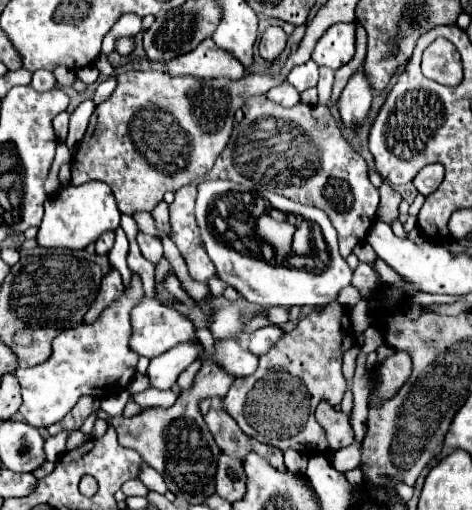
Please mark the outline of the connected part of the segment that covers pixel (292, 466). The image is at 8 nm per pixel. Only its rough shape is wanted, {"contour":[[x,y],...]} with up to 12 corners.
{"contour":[[285,450],[285,466],[303,476],[307,470],[307,456]]}

